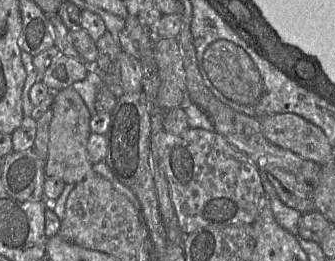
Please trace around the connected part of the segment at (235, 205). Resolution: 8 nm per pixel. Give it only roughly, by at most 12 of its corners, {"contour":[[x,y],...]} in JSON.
{"contour":[[161,131],[185,236],[254,223],[261,172],[216,131]]}

